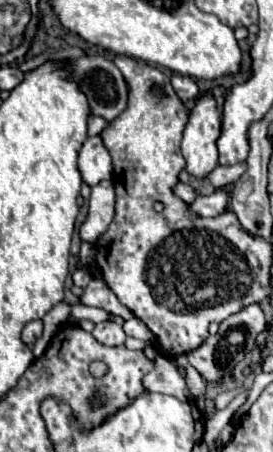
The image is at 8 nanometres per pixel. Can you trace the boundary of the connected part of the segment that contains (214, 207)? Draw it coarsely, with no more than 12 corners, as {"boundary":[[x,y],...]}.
{"boundary":[[229,190],[199,196],[191,210],[199,216],[221,216],[229,206]]}

